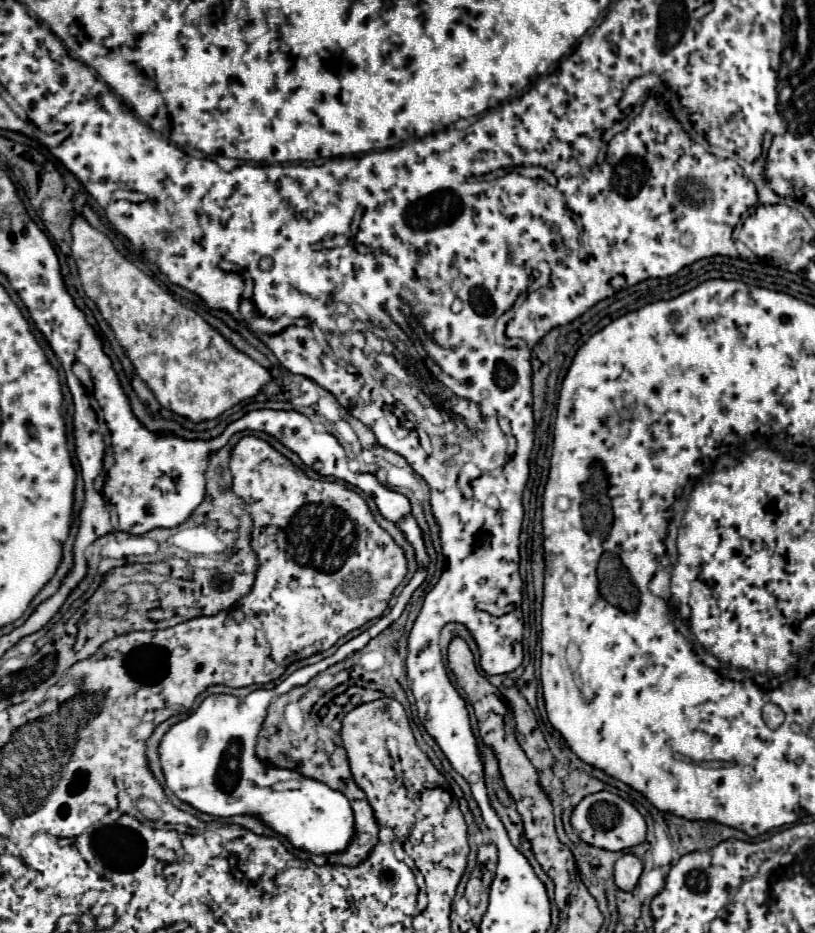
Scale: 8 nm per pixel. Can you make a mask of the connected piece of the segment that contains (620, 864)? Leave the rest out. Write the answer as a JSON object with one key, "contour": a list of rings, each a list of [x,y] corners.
{"contour":[[[632,853],[622,855],[614,865],[614,881],[622,891],[632,891],[640,875],[642,875],[642,861]]]}

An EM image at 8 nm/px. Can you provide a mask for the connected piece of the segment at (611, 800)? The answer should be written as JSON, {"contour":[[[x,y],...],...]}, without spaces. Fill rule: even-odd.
{"contour":[[[600,791],[600,793],[592,793],[584,797],[576,805],[570,823],[582,841],[600,849],[608,849],[608,851],[622,851],[622,849],[640,845],[646,839],[644,817],[638,813],[638,809],[632,803],[628,803],[626,799],[610,791]]]}

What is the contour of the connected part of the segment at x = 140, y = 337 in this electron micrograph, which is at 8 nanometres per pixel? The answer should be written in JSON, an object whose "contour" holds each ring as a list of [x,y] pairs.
{"contour":[[[74,219],[72,223],[72,255],[78,265],[82,287],[86,295],[98,305],[106,323],[114,329],[116,339],[130,357],[138,377],[154,391],[162,407],[192,419],[194,423],[216,419],[236,403],[254,397],[270,381],[270,373],[230,345],[214,327],[210,327],[198,313],[178,303],[170,293],[160,289],[146,273],[124,259],[112,245],[112,241],[94,229],[86,219]]]}

